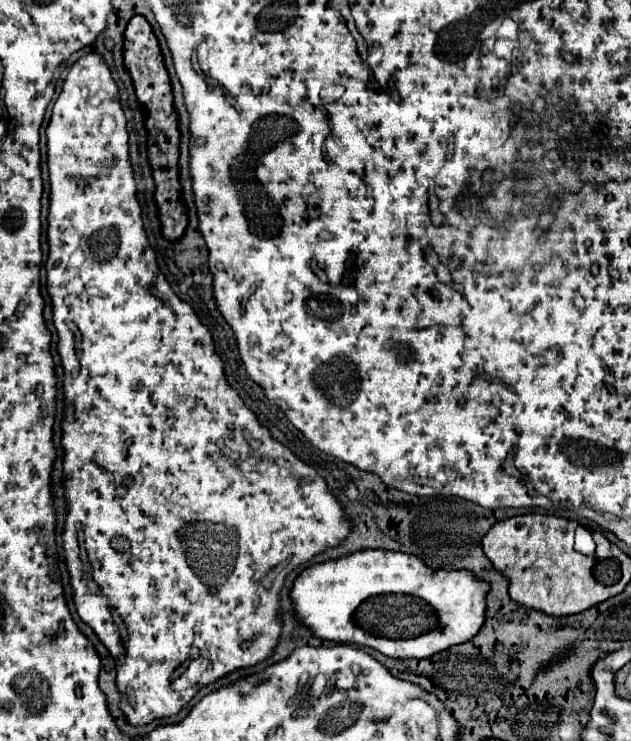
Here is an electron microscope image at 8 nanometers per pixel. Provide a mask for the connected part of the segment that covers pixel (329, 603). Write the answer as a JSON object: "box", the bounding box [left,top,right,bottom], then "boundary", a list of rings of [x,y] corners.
{"box":[291,550,489,658],"boundary":[[[361,550],[355,554],[349,554],[345,558],[339,560],[329,560],[323,564],[315,564],[305,568],[303,572],[296,578],[291,590],[291,598],[297,610],[297,618],[319,638],[331,640],[331,642],[343,642],[343,644],[357,644],[357,646],[367,646],[373,648],[381,654],[387,654],[391,658],[429,658],[441,650],[447,650],[449,646],[455,644],[463,644],[469,642],[485,624],[485,612],[487,612],[487,592],[489,592],[489,584],[485,580],[479,580],[475,574],[467,572],[467,570],[431,570],[423,564],[423,560],[419,560],[417,556],[411,554],[403,554],[403,552],[391,552],[391,550]]]}

